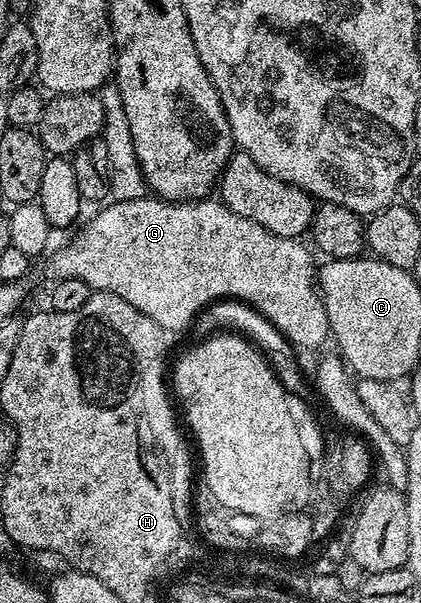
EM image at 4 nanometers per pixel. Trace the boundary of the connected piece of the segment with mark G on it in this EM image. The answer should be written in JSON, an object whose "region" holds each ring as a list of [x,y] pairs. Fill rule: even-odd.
{"region":[[[143,197],[132,201],[120,201],[119,203],[107,202],[105,204],[107,207],[87,225],[86,232],[75,243],[70,243],[67,247],[60,248],[51,257],[50,271],[54,274],[53,278],[55,280],[79,279],[80,281],[88,281],[91,292],[111,291],[116,293],[116,297],[124,297],[124,301],[128,301],[128,305],[136,305],[136,309],[140,309],[140,313],[152,317],[152,321],[156,321],[156,325],[160,325],[168,333],[184,330],[197,317],[198,310],[205,303],[210,305],[215,301],[231,299],[241,300],[251,305],[266,319],[270,319],[272,325],[282,331],[295,348],[318,347],[325,339],[329,340],[331,338],[330,322],[318,290],[316,262],[314,263],[313,257],[310,256],[311,248],[309,246],[306,248],[302,241],[298,239],[285,239],[276,233],[265,231],[263,227],[256,225],[256,221],[248,221],[248,217],[240,217],[236,213],[232,213],[232,209],[228,209],[225,203],[221,201],[213,203],[212,200],[213,198],[207,197],[201,201],[191,201],[189,203],[168,203],[157,197]]]}

